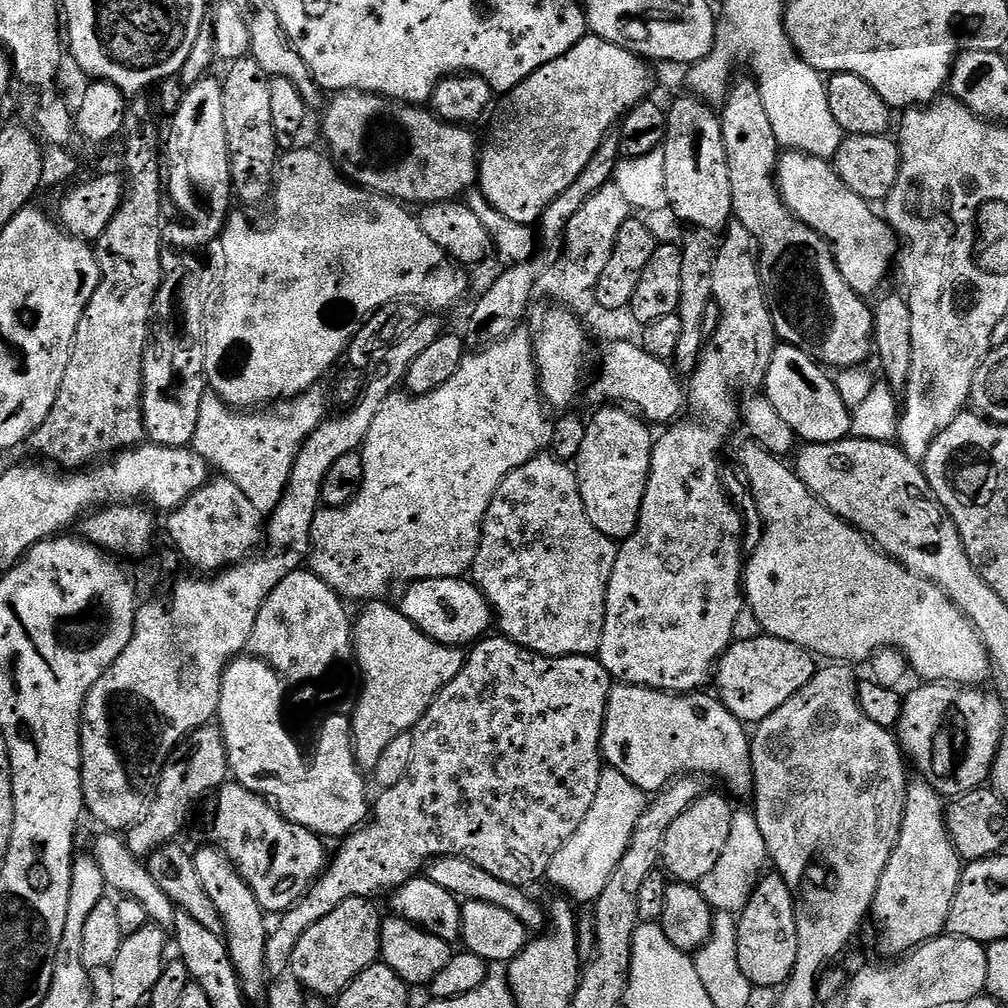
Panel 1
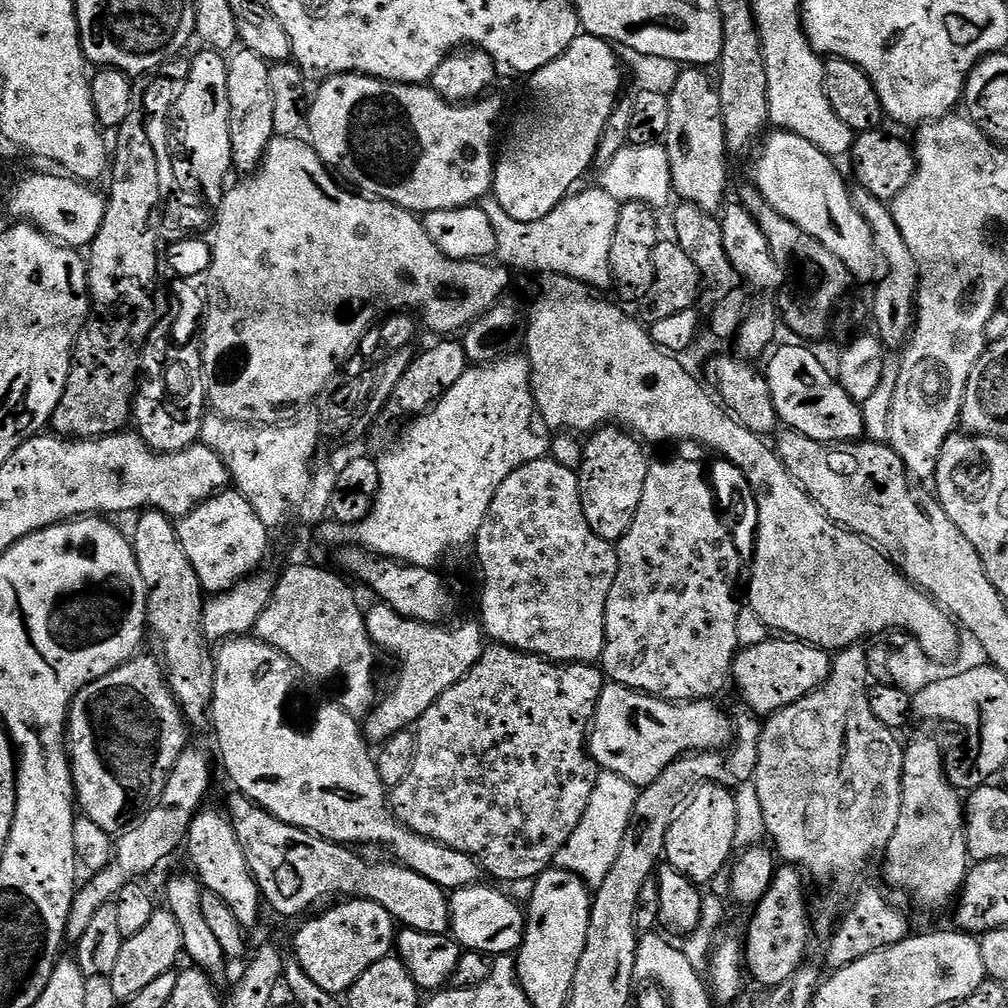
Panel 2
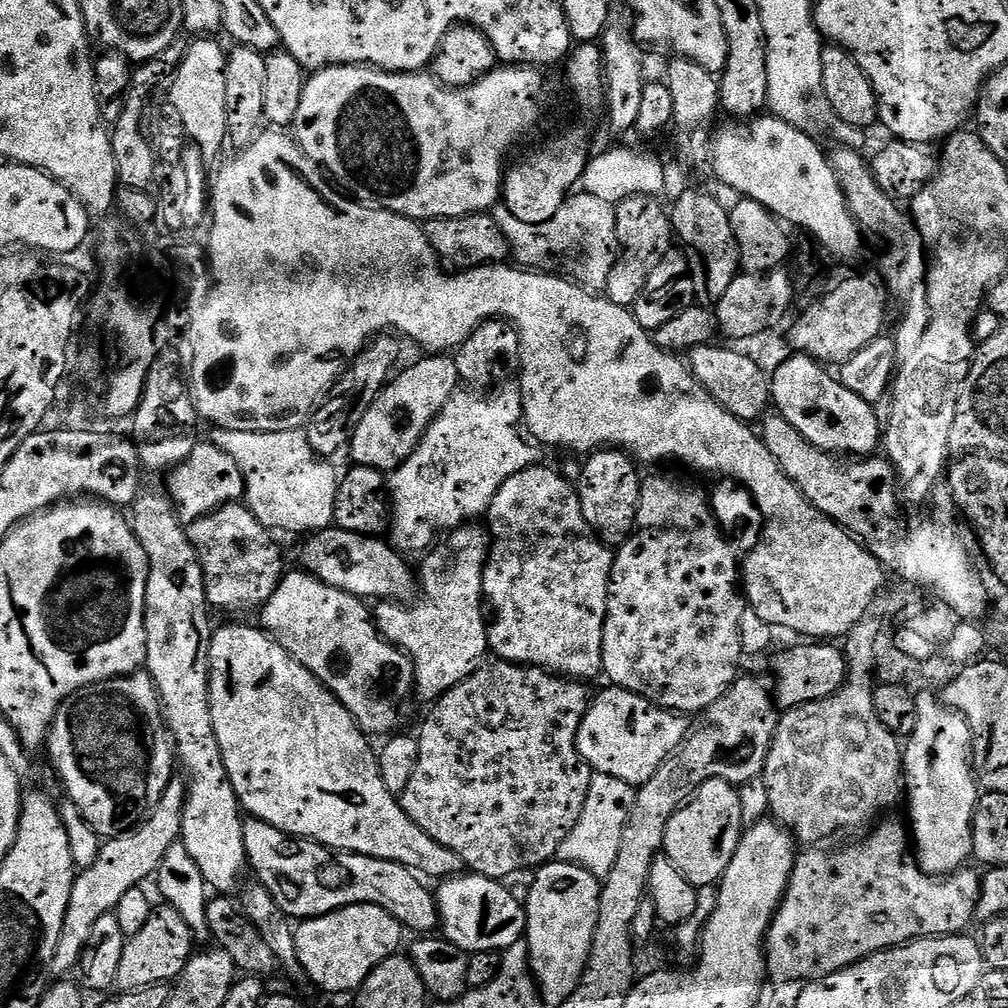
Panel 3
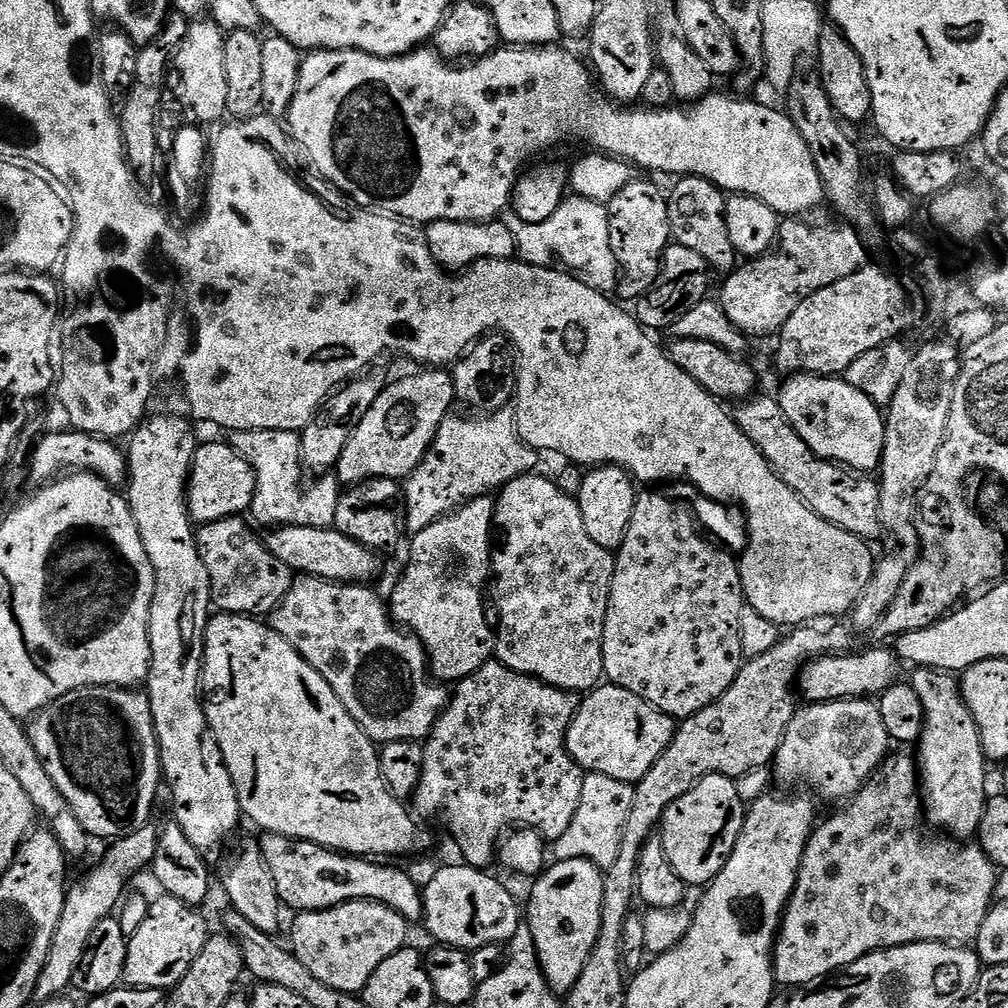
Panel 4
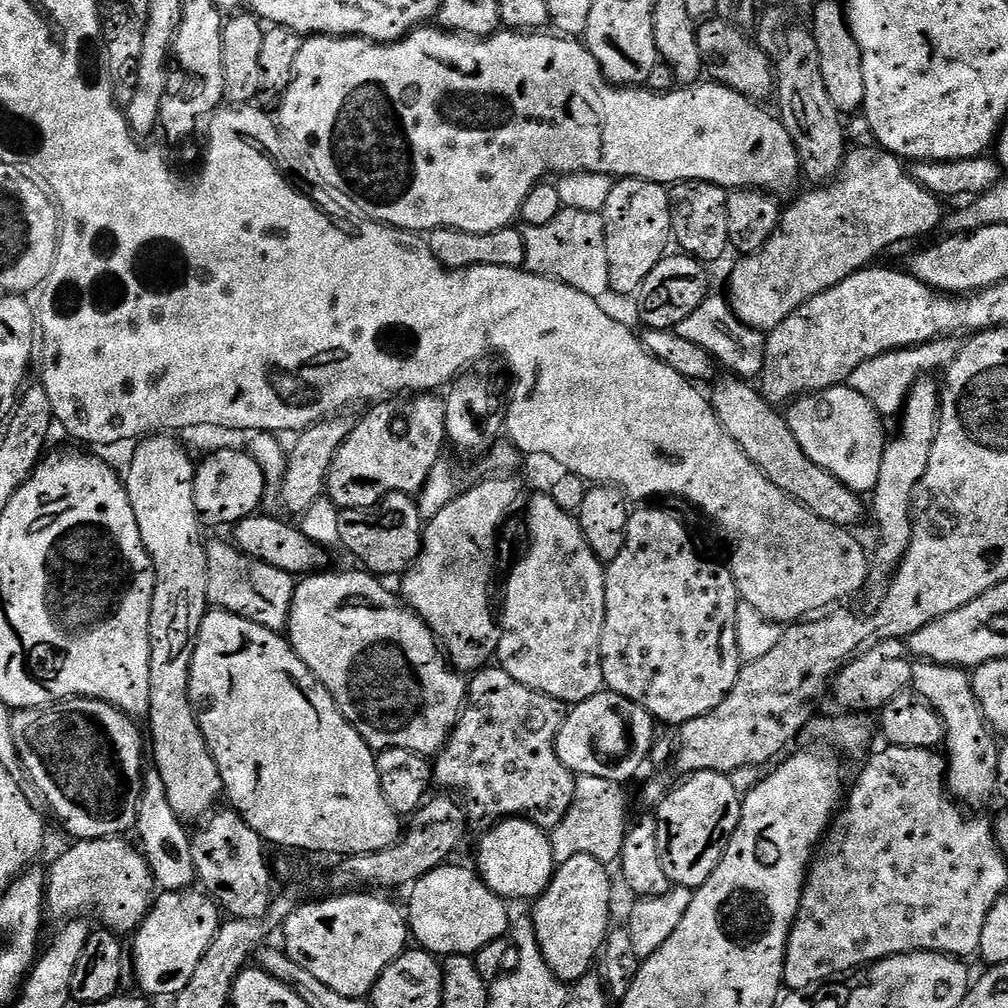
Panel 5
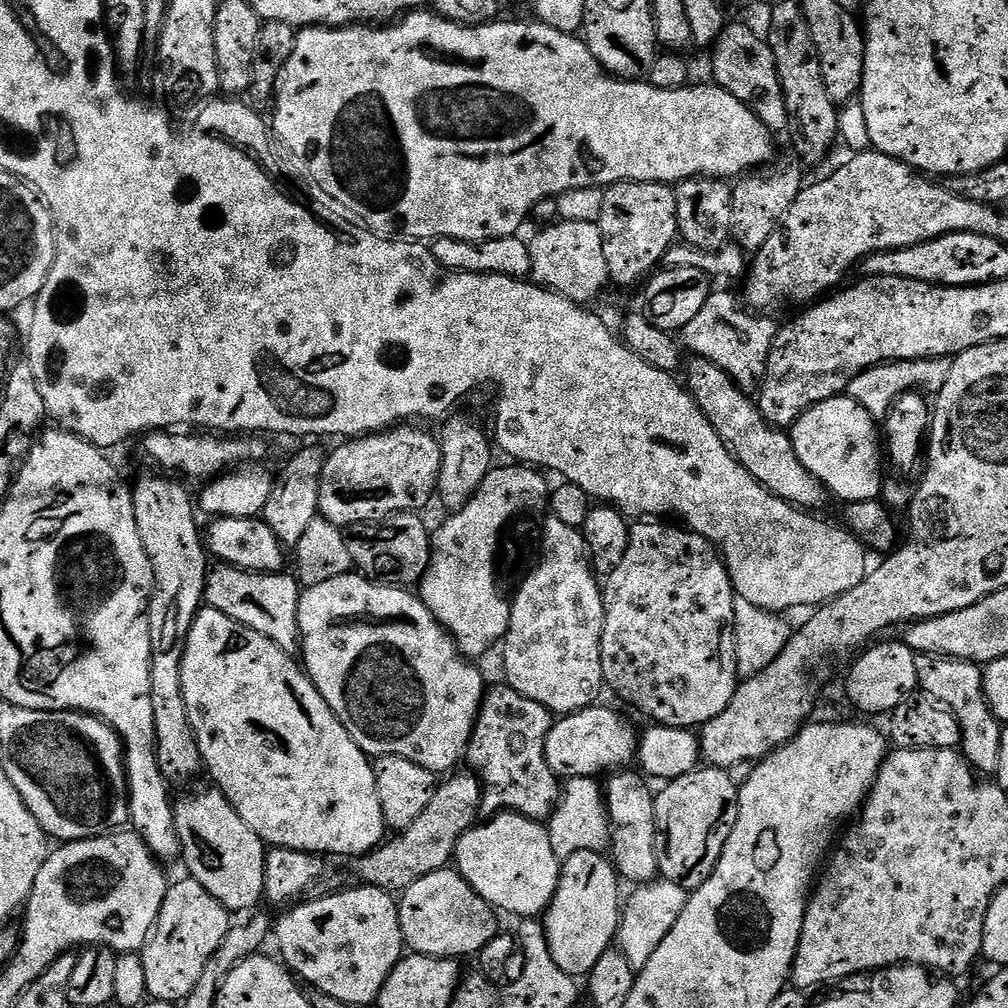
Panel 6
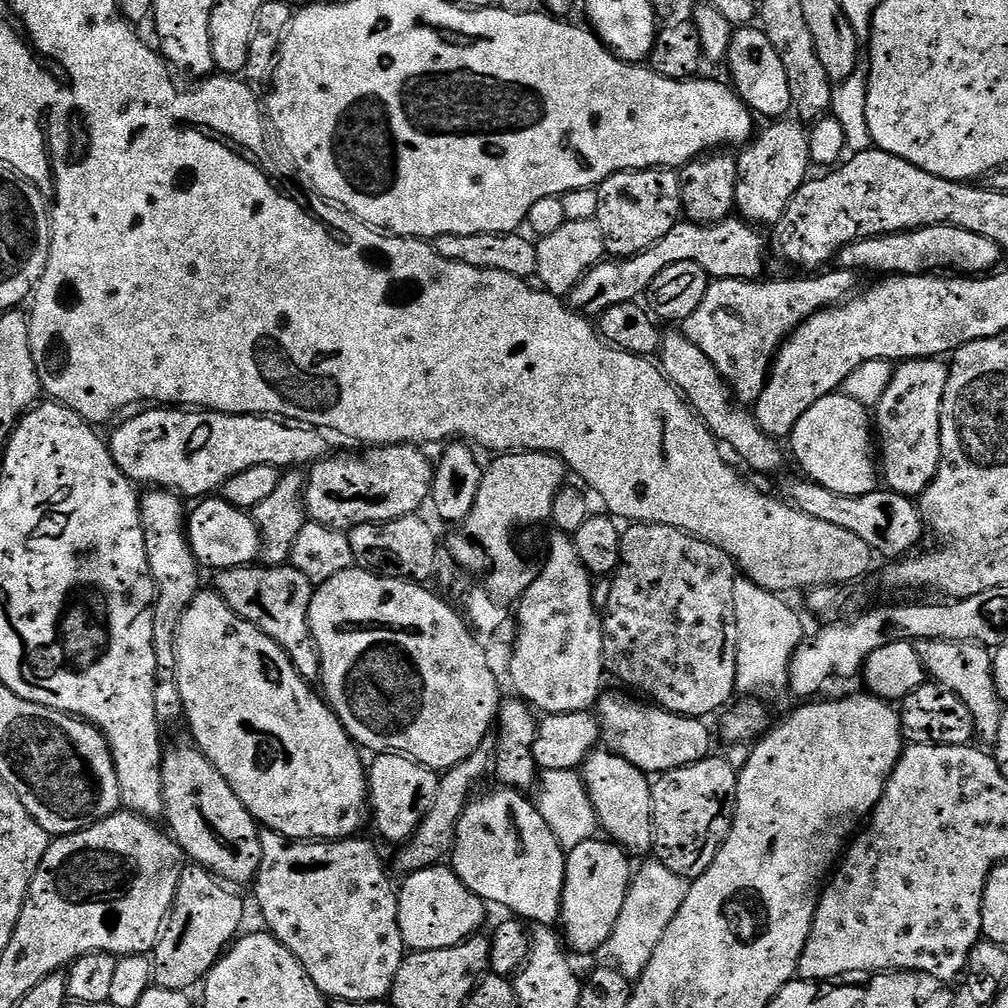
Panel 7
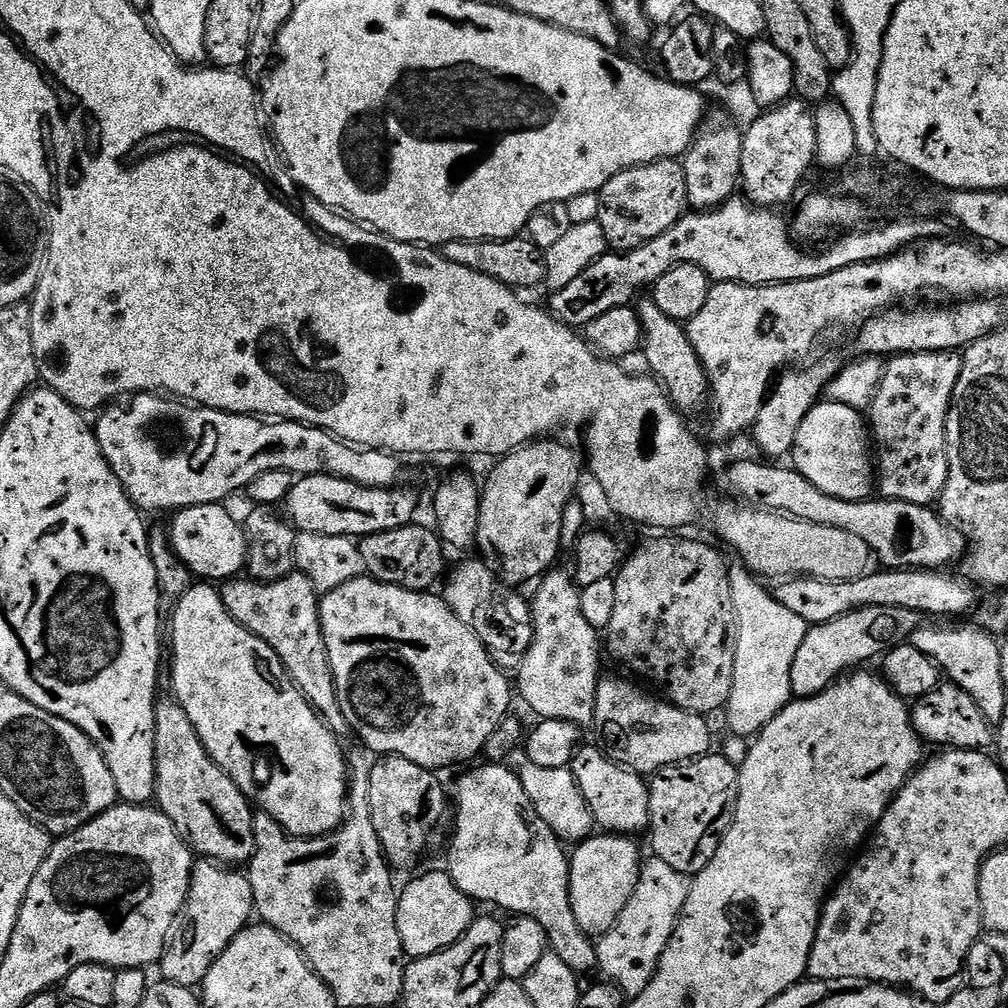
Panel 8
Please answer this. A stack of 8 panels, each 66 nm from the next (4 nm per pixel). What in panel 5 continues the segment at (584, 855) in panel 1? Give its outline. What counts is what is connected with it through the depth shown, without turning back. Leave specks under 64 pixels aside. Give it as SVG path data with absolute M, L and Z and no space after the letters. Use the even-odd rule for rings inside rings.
M576 776L574 802L566 818L562 818L562 822L558 822L558 826L550 832L552 853L557 865L570 862L570 858L578 858L578 854L598 858L598 862L609 866L619 861L624 835L630 827L628 796L624 790L624 784L615 784L610 778Z

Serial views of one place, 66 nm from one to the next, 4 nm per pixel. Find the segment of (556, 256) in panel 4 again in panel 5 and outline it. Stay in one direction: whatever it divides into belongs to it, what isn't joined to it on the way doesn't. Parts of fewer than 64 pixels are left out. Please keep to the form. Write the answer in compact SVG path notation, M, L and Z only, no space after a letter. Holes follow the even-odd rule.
M561 210L550 222L546 222L546 226L534 226L533 228L525 227L523 229L524 245L526 246L526 258L524 259L527 271L538 274L539 276L548 276L551 280L558 280L566 285L574 286L574 290L582 291L582 294L590 294L597 298L604 298L604 295L609 295L612 287L612 269L614 264L609 260L609 255L606 249L605 226L603 215L599 212L573 212L571 210Z

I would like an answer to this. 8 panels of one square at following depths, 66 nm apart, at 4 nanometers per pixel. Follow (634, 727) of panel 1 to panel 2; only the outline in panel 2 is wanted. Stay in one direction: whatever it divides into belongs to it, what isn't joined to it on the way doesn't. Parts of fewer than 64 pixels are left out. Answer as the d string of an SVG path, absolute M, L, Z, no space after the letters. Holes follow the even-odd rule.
M605 683L588 734L588 755L603 771L622 774L643 790L666 766L694 752L723 750L734 739L734 724L712 700L673 702Z

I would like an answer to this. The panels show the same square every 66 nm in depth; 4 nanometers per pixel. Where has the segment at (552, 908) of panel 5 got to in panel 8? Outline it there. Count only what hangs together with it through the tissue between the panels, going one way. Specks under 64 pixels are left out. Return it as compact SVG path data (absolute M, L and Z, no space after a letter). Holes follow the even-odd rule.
M593 834L575 845L568 866L568 889L570 906L578 926L582 926L584 935L599 938L618 922L618 914L626 910L634 886L638 886L642 855L632 836L619 834Z

